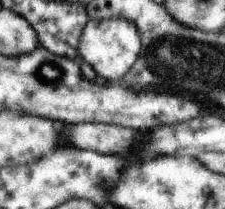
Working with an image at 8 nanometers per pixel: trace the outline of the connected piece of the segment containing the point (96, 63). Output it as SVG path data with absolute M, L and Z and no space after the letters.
M89 18L79 39L79 59L84 59L98 77L106 82L118 81L136 63L142 49L141 37L133 22L124 18L110 18L107 20L93 20Z

